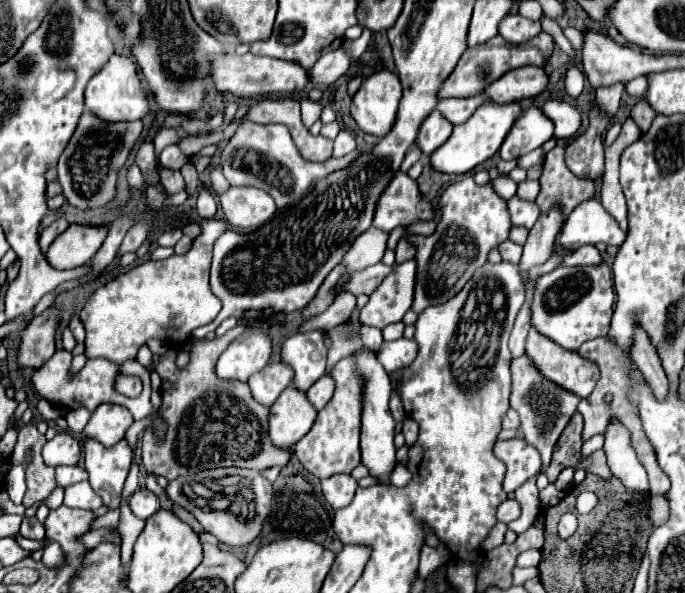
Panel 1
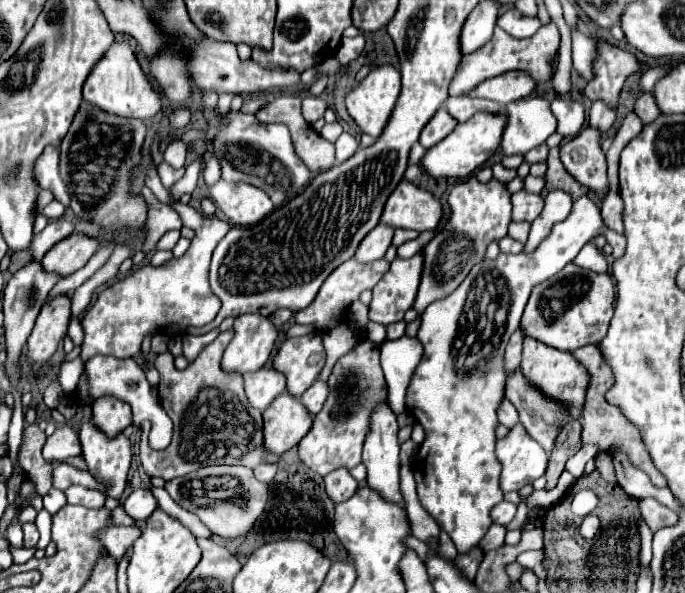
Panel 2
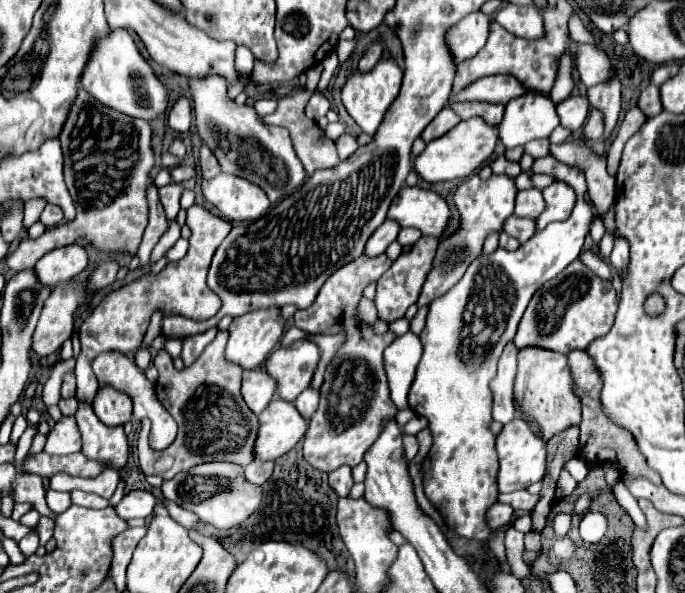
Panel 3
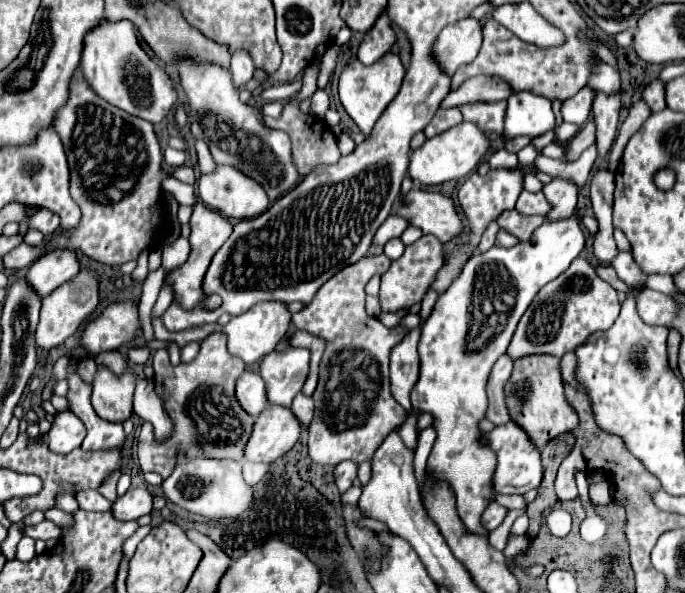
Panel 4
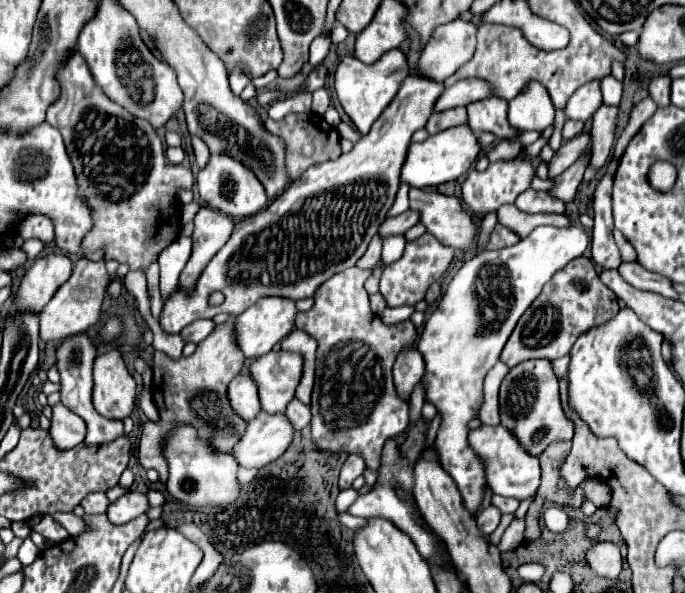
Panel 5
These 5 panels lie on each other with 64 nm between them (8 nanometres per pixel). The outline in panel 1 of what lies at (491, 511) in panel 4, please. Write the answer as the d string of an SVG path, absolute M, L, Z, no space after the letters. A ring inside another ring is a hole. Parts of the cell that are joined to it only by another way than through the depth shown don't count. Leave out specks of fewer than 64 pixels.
M508 498L500 504L500 508L498 508L498 520L500 522L508 524L508 522L516 520L518 516L520 516L520 502L516 498Z

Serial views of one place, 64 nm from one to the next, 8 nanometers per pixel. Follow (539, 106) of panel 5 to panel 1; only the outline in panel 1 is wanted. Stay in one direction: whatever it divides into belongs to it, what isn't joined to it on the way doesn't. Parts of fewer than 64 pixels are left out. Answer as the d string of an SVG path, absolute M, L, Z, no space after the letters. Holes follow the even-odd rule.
M528 108L522 112L520 120L516 120L516 124L512 126L498 154L502 160L516 160L540 148L546 140L552 138L552 132L554 132L554 126L540 112L540 108Z

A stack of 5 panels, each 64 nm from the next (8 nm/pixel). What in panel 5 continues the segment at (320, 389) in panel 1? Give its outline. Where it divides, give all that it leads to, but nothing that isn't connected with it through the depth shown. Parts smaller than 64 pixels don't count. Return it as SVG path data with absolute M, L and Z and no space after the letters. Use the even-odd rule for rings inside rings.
M296 398L288 404L288 408L286 408L286 412L284 412L284 414L286 414L286 416L288 416L288 420L292 422L294 430L302 430L302 428L306 428L306 426L310 424L310 420L312 420L310 406L300 404L300 400L296 400Z

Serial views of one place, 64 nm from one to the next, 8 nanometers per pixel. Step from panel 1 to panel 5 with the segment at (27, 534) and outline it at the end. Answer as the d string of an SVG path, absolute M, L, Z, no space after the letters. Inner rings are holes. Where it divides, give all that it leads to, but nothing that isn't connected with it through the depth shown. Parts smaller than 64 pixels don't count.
M26 538L26 540L22 542L20 550L18 550L18 560L26 566L26 564L32 564L38 554L40 554L40 552L38 552L38 548L34 546L34 542L32 542L30 538Z

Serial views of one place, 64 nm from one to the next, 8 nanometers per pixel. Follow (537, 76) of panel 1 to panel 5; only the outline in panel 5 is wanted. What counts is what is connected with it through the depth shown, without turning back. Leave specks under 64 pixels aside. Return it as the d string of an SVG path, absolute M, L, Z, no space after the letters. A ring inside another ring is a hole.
M466 78L456 82L454 86L446 88L442 92L442 96L436 102L436 112L444 112L450 108L458 108L458 106L468 106L476 100L484 100L488 96L494 96L494 88L490 84L484 84L484 80L476 80L476 78Z

